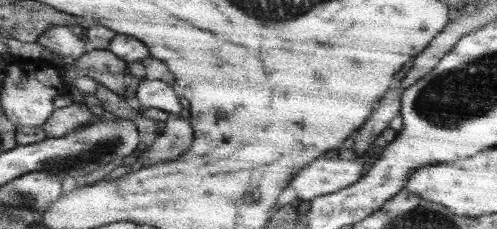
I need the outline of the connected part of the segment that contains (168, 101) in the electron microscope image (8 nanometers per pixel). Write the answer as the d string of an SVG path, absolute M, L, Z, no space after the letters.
M142 79L136 89L136 96L144 109L162 109L172 115L179 116L181 113L181 99L177 97L173 83L167 83L163 80L145 80Z

